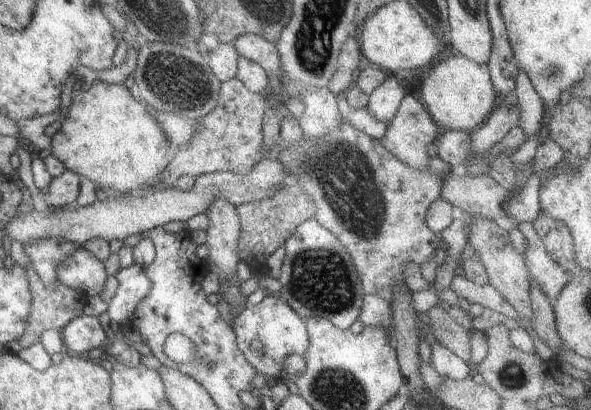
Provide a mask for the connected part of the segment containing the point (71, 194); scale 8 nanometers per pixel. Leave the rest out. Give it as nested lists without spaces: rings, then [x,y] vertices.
[[[66,169],[62,175],[52,179],[47,193],[39,191],[39,195],[47,207],[61,208],[75,205],[80,193],[81,180],[77,173]]]

